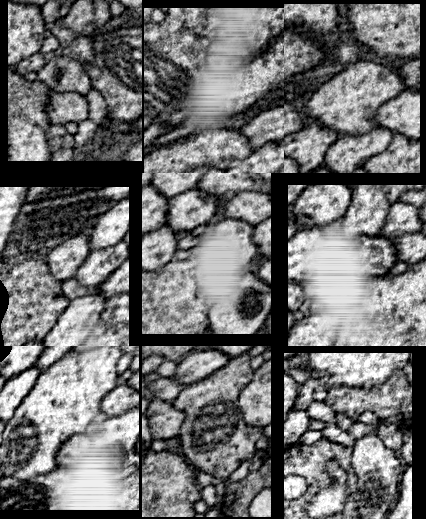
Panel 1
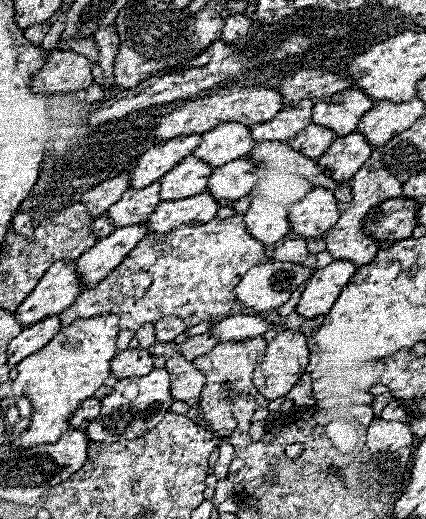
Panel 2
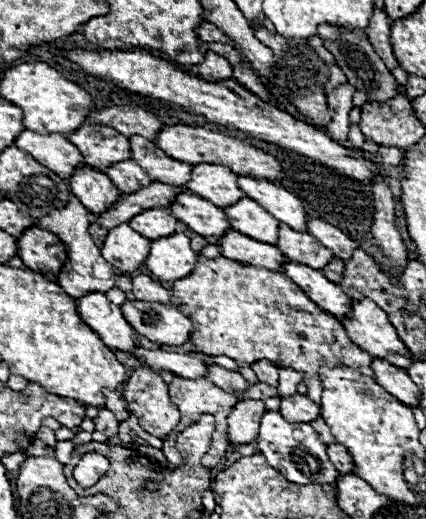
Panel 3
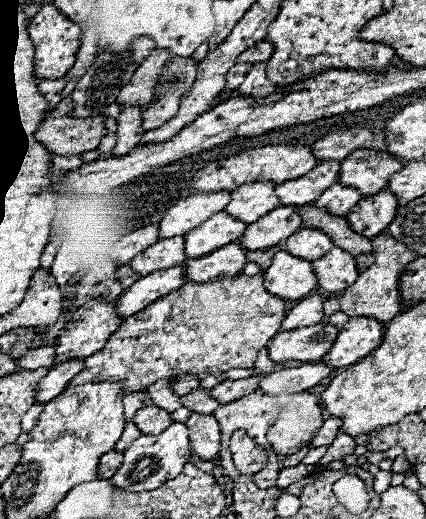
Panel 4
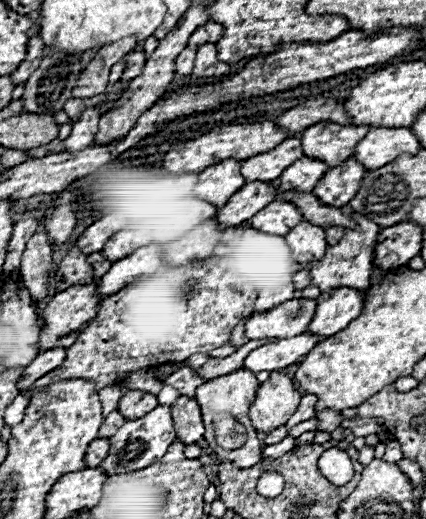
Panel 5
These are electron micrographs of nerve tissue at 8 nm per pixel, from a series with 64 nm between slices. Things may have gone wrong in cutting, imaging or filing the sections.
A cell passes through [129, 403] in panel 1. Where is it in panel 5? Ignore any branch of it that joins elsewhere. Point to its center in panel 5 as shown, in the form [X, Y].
[135, 403]

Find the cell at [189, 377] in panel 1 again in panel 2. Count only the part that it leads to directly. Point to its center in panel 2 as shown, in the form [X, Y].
[240, 327]

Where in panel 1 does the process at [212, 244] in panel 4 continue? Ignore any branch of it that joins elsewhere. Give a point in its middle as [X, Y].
[148, 210]

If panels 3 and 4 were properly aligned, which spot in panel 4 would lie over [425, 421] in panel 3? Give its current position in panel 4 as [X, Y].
[21, 423]

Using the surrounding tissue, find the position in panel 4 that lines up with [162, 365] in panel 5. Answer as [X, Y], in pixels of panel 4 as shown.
[187, 379]

